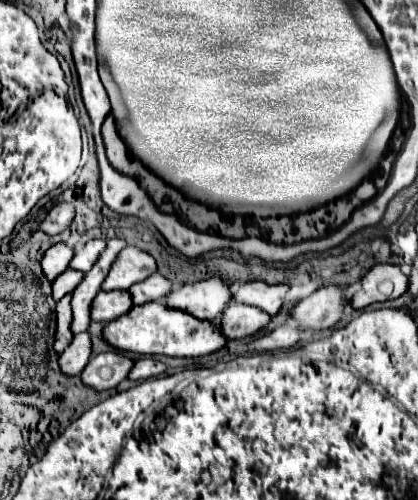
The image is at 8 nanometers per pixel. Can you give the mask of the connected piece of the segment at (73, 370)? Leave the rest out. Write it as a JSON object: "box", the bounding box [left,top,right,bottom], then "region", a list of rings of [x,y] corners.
{"box":[59,332,91,376],"region":[[[83,332],[83,334],[77,334],[73,336],[71,344],[59,354],[59,366],[61,366],[61,372],[65,376],[79,376],[85,362],[89,360],[91,356],[91,340],[89,340],[89,334]]]}

